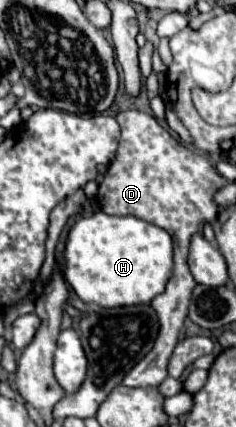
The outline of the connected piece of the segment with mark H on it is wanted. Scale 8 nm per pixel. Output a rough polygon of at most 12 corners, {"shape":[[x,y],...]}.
{"shape":[[78,217],[66,281],[84,303],[144,305],[172,237],[138,217]]}

